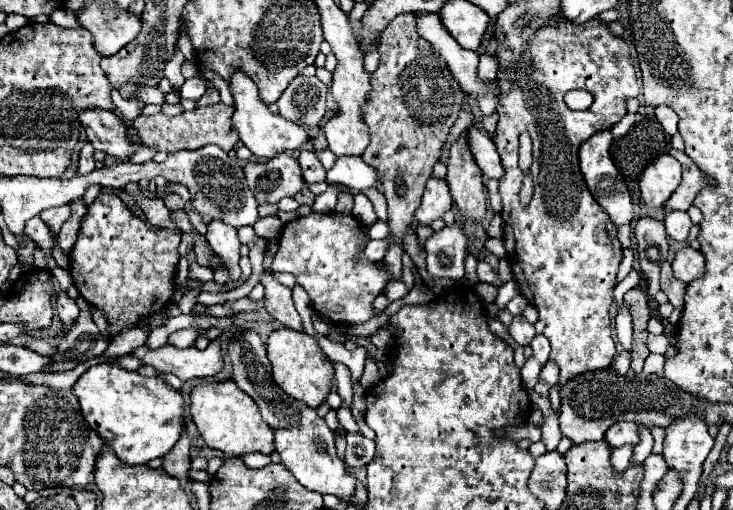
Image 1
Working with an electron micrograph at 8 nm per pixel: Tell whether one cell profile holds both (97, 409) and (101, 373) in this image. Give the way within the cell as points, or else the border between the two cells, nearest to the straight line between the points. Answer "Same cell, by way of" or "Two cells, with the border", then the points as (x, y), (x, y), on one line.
Same cell, by way of (95, 390)

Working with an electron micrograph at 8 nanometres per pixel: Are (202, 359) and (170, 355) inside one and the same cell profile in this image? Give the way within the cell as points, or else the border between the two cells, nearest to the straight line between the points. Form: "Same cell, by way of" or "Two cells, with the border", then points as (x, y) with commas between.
Same cell, by way of (186, 355)

